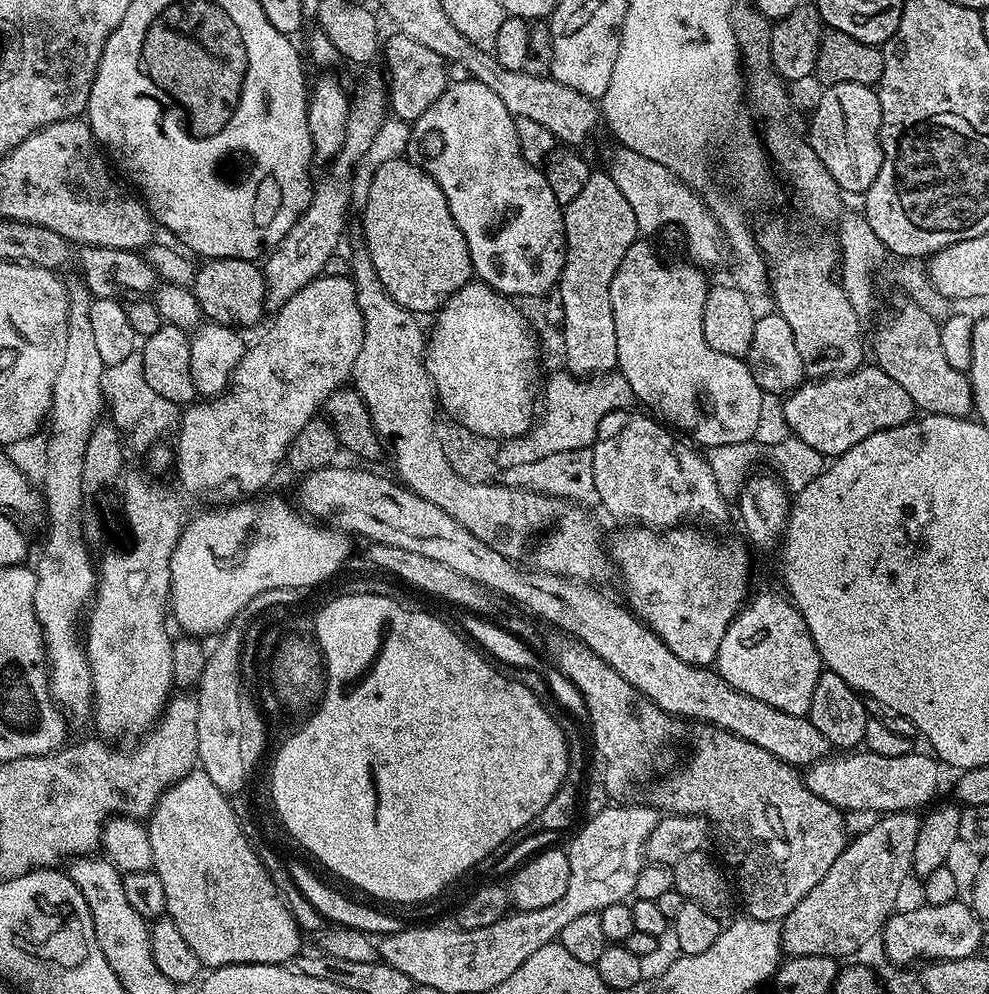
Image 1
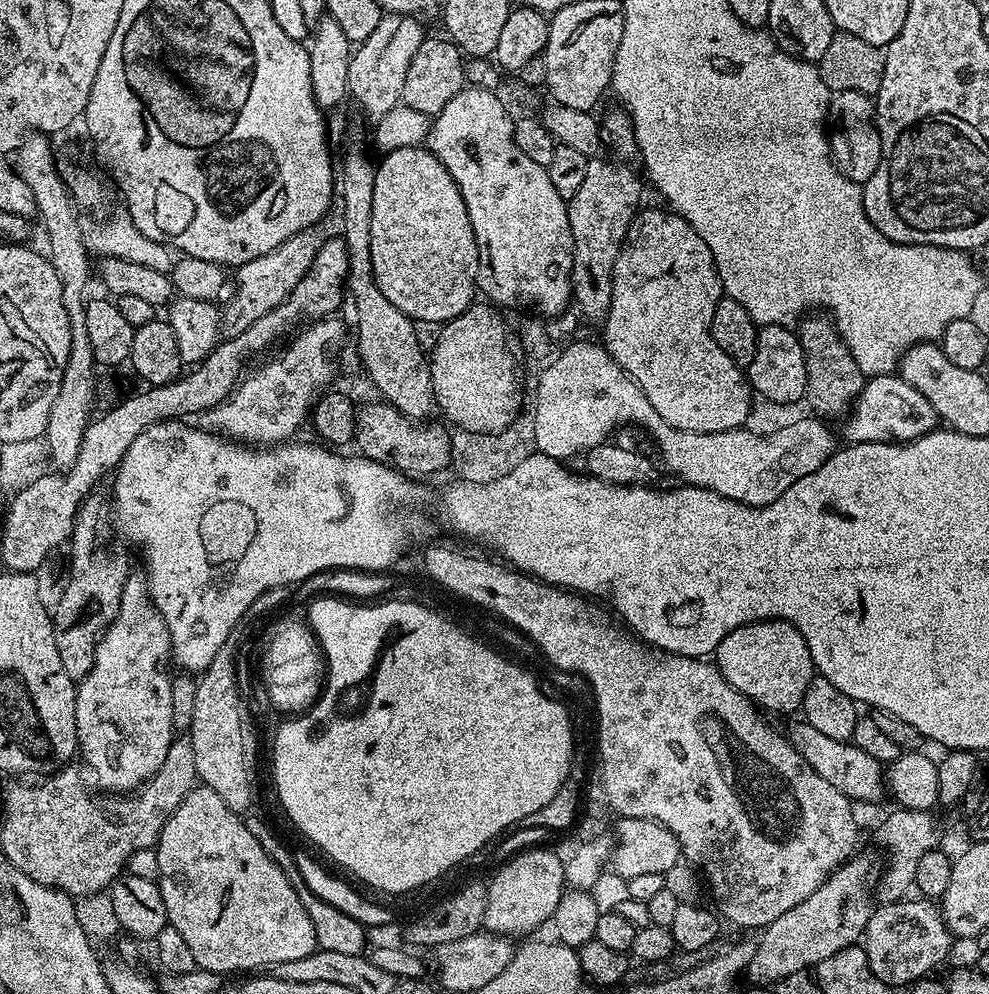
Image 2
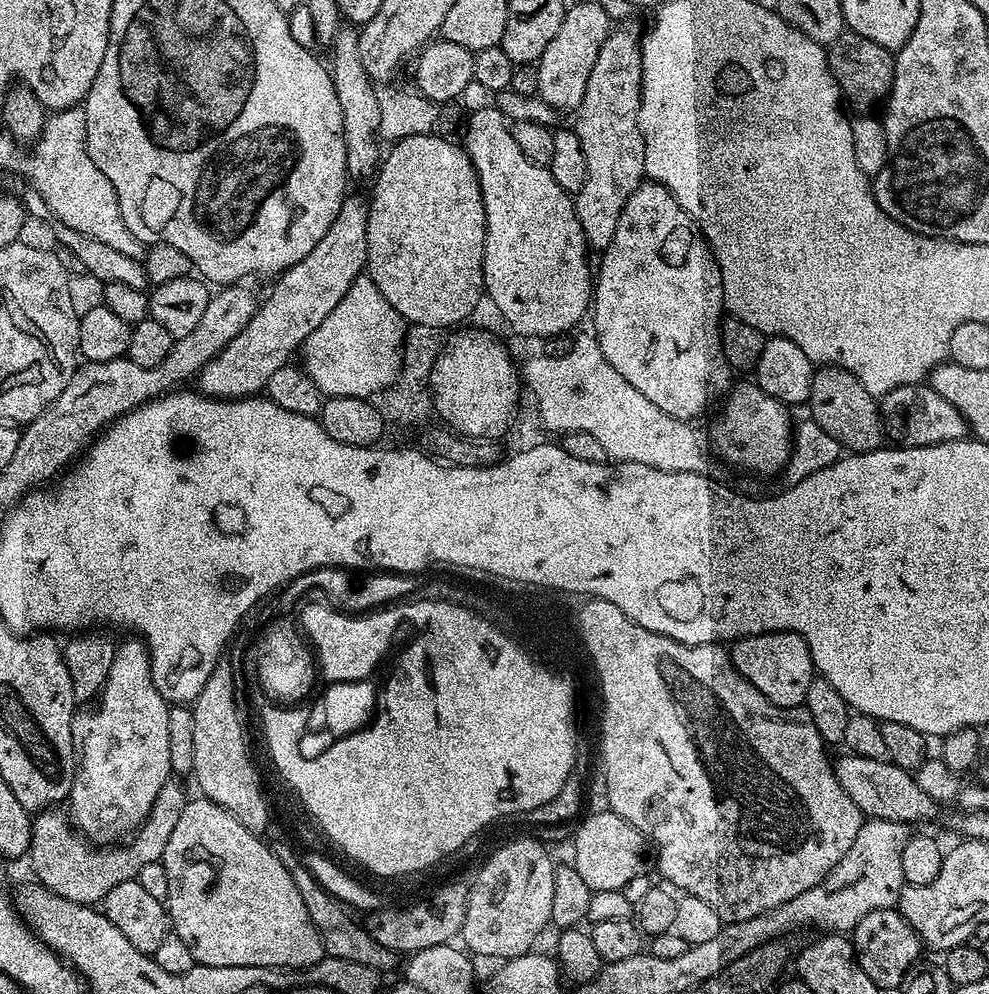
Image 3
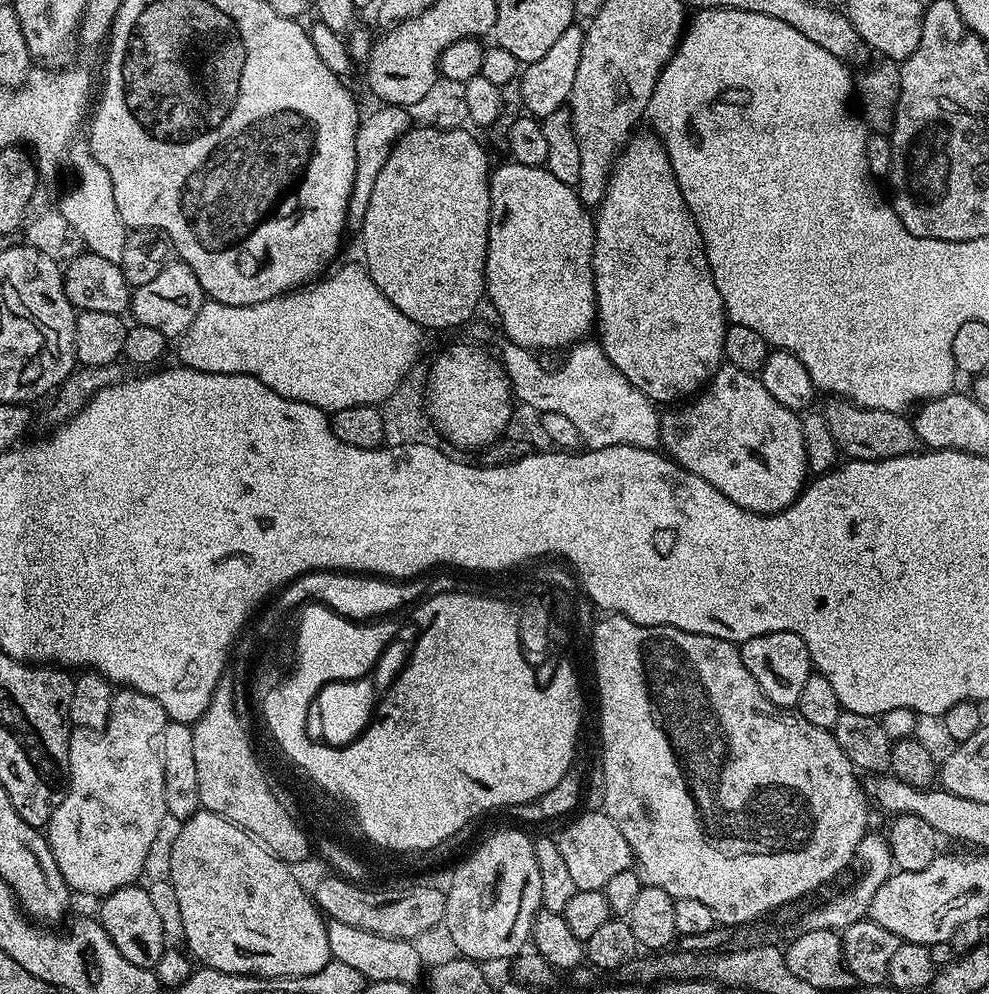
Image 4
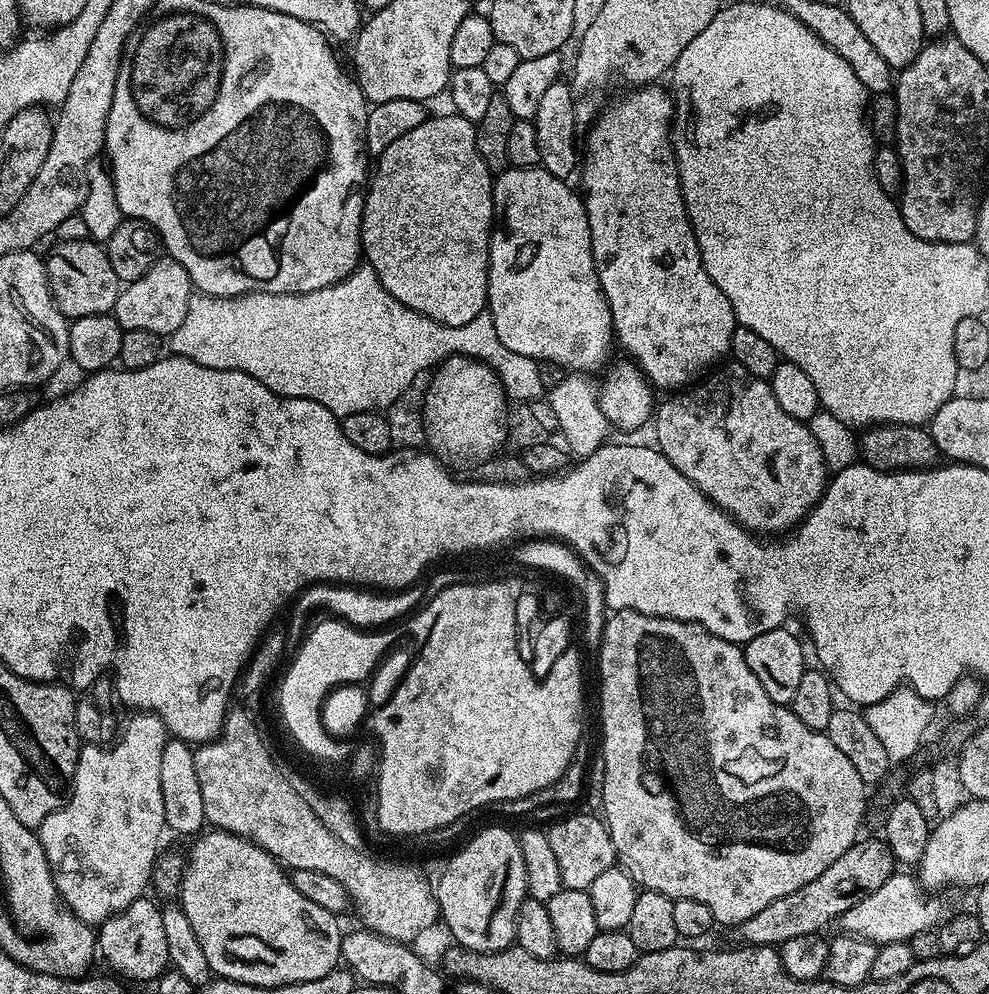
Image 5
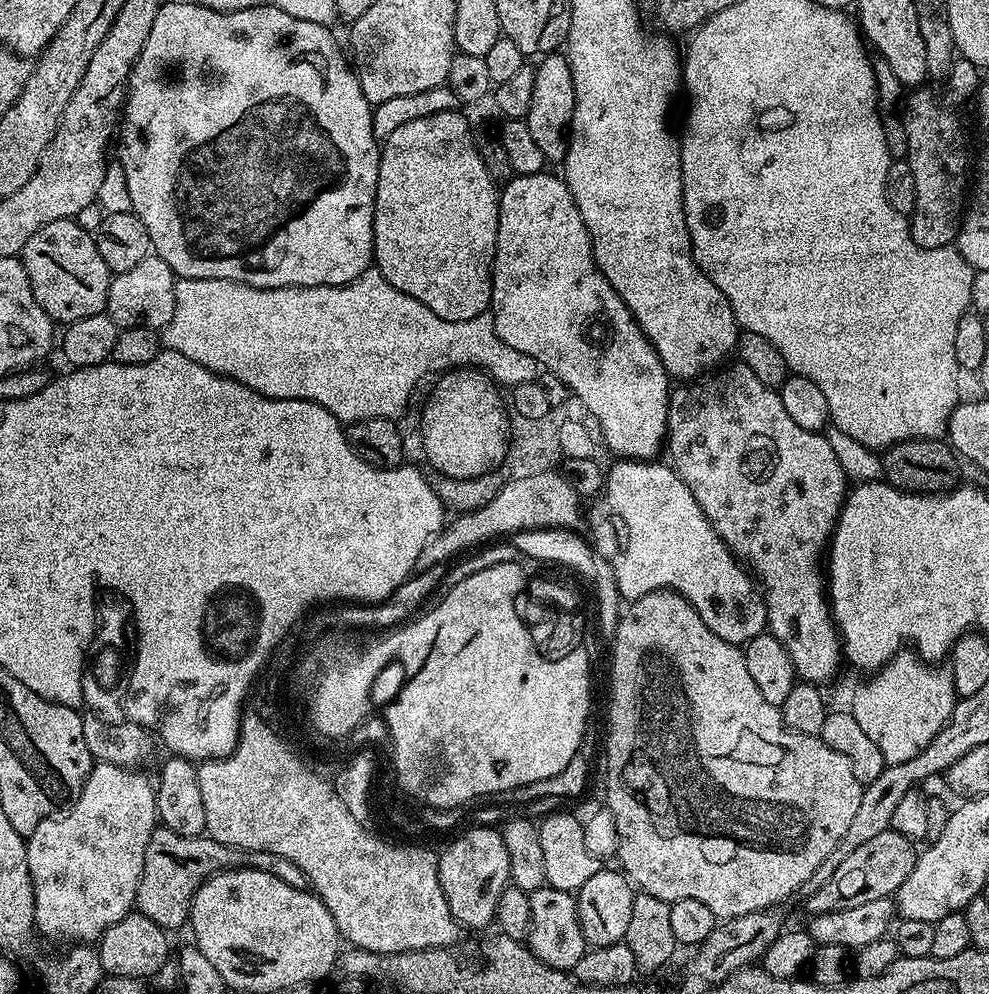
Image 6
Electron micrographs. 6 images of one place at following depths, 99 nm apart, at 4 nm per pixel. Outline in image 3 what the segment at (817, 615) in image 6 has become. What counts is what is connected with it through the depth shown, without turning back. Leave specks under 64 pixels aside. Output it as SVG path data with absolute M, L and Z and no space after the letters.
M755 382L738 384L727 393L724 409L708 432L711 451L744 472L757 472L760 476L772 476L776 472L777 475L792 453L794 420L788 417L789 405L770 398Z

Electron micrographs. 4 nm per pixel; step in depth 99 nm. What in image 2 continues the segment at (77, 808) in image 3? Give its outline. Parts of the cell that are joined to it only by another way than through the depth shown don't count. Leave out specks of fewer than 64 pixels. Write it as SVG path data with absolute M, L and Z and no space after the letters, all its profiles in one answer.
M129 575L122 586L122 598L118 606L118 614L112 620L112 624L104 631L103 638L98 642L96 653L94 654L94 666L90 670L90 674L86 674L84 680L79 681L76 690L76 705L74 706L74 718L76 719L76 729L78 730L79 755L84 755L84 760L88 763L88 768L92 771L92 776L101 784L103 791L108 794L131 794L140 787L141 784L147 784L148 780L155 772L160 769L162 762L166 762L166 754L170 750L174 739L174 709L170 707L170 690L172 689L173 677L168 676L168 672L164 667L170 664L172 655L172 639L168 633L166 622L162 618L160 612L152 604L152 596L148 593L148 581L143 575Z

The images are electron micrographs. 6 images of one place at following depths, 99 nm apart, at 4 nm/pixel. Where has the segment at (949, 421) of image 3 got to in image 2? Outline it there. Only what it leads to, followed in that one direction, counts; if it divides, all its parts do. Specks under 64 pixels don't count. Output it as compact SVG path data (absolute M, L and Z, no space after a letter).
M899 374L871 377L865 383L864 389L856 395L844 422L844 436L848 444L903 444L922 438L937 431L938 428L934 406L930 406L930 402L926 402L926 397L918 394L918 390L914 390L914 386L910 386L910 382L906 382Z

